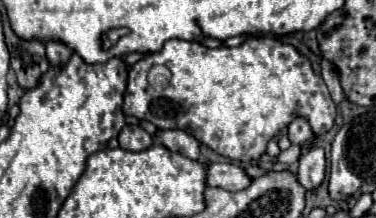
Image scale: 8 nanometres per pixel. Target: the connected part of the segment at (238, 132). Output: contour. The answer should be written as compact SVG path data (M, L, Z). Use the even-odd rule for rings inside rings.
M272 36L248 38L236 48L206 48L198 42L168 40L160 52L146 54L140 62L130 66L122 110L126 116L152 122L158 130L198 130L198 142L206 144L224 158L238 162L244 160L244 164L256 162L266 152L266 142L274 138L284 126L288 126L298 116L298 112L310 122L314 134L324 134L330 130L336 116L336 104L332 98L328 104L328 88L324 80L314 74L308 58L304 58L294 46L282 44ZM154 64L164 64L172 72L170 84L164 90L154 90L148 84L148 72Z

